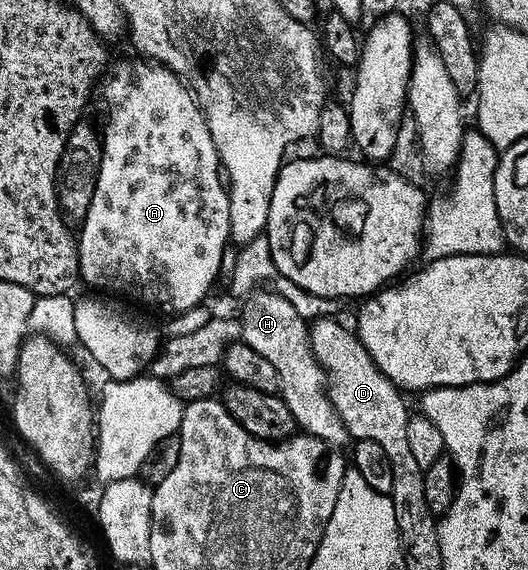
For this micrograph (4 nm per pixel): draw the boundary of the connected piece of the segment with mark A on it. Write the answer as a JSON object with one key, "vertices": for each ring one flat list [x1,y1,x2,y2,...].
{"vertices":[[136,60,137,62,121,62,117,67,114,65,112,69,108,71,107,77,103,82,103,90,105,86,105,106,109,109,109,119,105,122,105,128,103,126,103,133,101,134,102,144,102,158,99,164,97,183,95,184,94,198,91,200,90,207,86,210,86,216,84,221,80,223,81,234,79,230,79,237,77,238,77,259,79,260,79,278,83,283,86,282,89,286,94,286,94,291,105,292,101,290,110,290,113,294,122,294,125,298,134,298,137,302,142,302,145,306,154,306,157,310,162,310,165,316,172,316,174,314,182,313,185,309,193,308,206,301,205,293,208,292,212,286,213,281,219,278,221,274,221,261,225,255,227,247,230,245,231,239,229,236,229,191,226,183,223,181,223,167,221,165,221,157,217,154,215,148,215,140,211,140,211,132,207,128,205,123,205,114,201,110,201,107,197,105,197,99,193,97,193,91,185,85,182,79,177,75,171,73,165,66,159,66,149,60]]}

